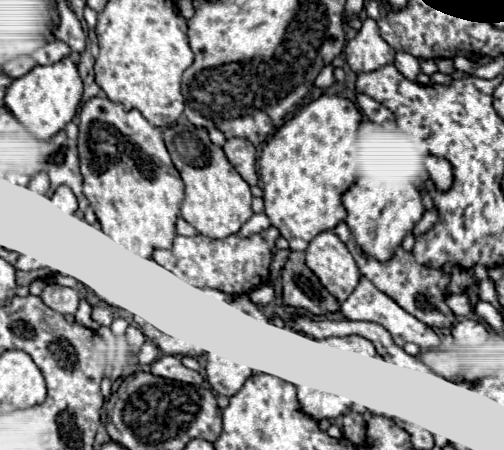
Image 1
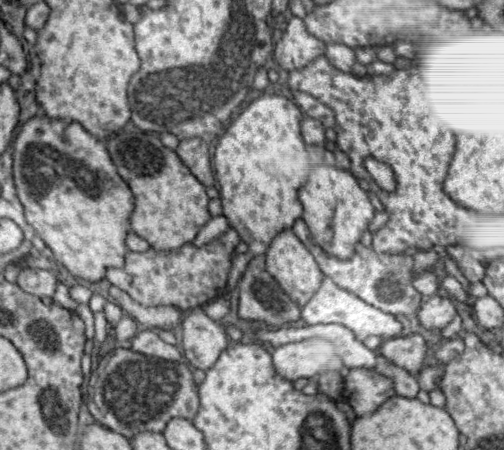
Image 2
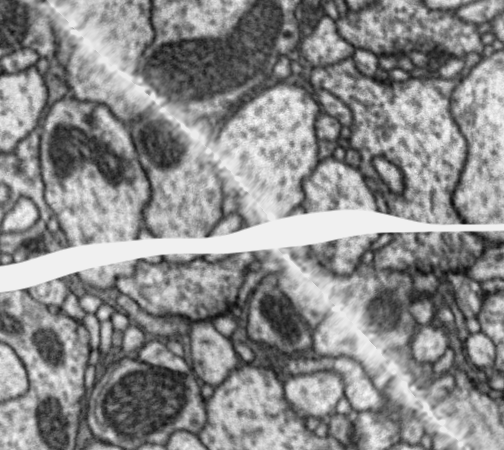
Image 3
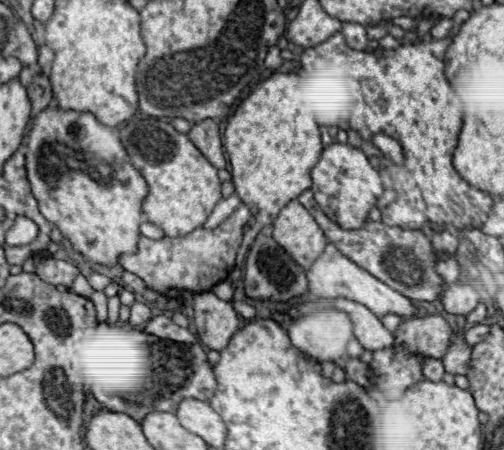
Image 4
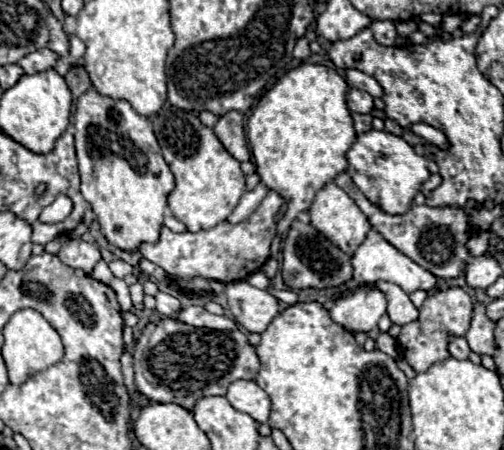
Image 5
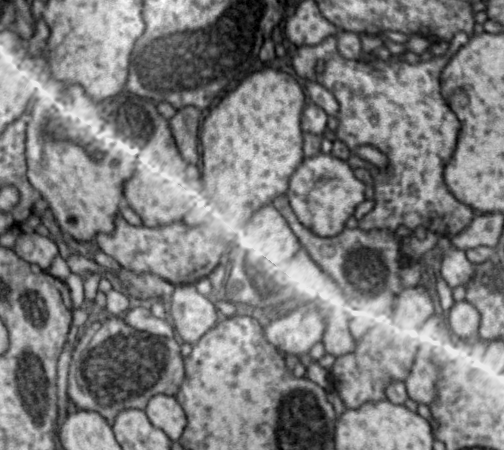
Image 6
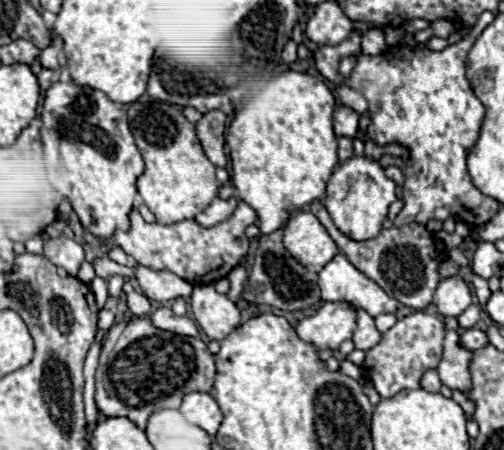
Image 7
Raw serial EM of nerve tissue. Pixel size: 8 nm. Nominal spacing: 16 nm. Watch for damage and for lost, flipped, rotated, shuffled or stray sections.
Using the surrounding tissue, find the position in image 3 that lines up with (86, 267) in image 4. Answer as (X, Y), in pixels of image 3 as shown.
(80, 287)

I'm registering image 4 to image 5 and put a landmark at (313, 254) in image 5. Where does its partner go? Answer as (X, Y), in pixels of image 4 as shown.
(272, 266)

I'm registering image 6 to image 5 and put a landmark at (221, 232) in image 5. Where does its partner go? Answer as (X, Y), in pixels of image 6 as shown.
(177, 231)

